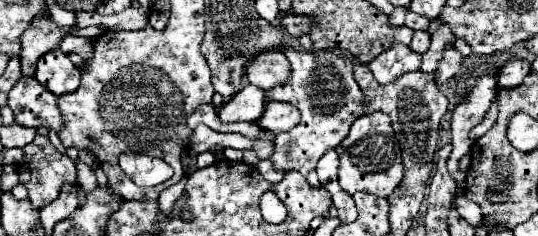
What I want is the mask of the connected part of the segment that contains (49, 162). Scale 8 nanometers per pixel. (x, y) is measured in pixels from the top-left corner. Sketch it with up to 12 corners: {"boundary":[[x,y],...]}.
{"boundary":[[48,136],[26,144],[20,182],[34,208],[50,204],[64,182],[74,162]]}

